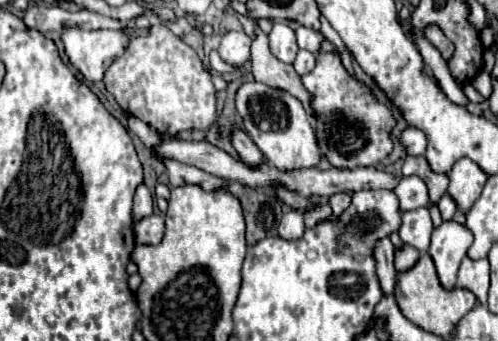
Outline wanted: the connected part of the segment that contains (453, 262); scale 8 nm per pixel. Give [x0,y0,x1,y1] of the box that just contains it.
[429,221,471,289]

